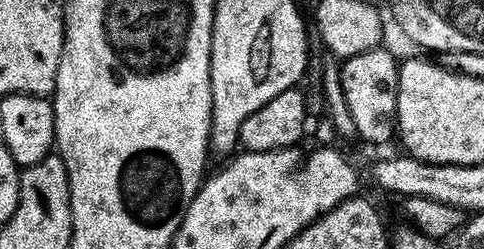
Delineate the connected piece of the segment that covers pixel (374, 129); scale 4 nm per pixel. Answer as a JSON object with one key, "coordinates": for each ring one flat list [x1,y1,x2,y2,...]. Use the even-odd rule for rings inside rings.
{"coordinates":[[376,46,370,51,353,55,341,64,342,88,346,112,350,115,352,127,358,130,362,139,370,143,386,143,396,135,396,97,398,96,399,60,394,60,390,51]]}

